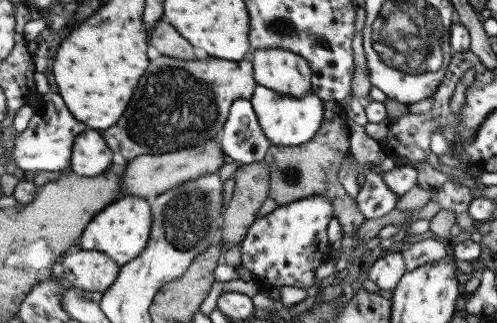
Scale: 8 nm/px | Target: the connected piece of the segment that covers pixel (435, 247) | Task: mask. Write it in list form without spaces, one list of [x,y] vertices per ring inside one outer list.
[[[432,238],[409,244],[408,248],[402,251],[406,271],[417,269],[426,263],[442,260],[450,255],[447,246],[446,240]]]

